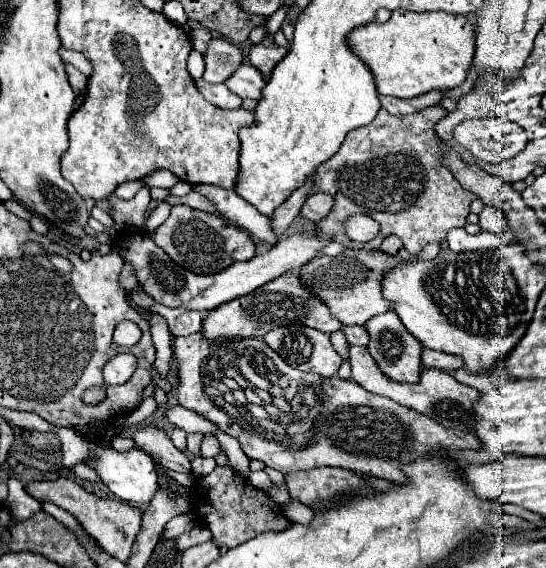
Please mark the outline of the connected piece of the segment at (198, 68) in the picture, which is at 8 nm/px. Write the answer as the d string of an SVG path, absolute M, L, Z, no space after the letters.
M190 51L188 55L188 73L194 77L194 79L200 79L202 73L204 73L204 55L200 55L198 51Z

